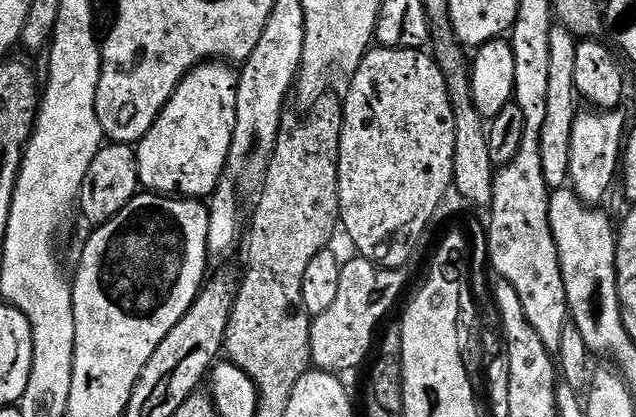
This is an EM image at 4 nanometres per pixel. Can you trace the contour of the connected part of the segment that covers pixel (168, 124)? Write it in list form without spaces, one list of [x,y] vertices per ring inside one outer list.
[[[205,63],[191,69],[185,77],[178,83],[178,87],[174,91],[174,95],[170,95],[170,99],[166,103],[166,107],[162,107],[162,111],[158,115],[158,119],[150,127],[150,131],[146,131],[146,135],[135,146],[136,150],[136,170],[140,176],[140,184],[145,190],[151,191],[157,195],[175,195],[180,199],[208,199],[216,192],[220,176],[224,174],[224,168],[228,166],[228,156],[230,155],[230,143],[234,139],[234,127],[236,126],[236,82],[238,73],[231,64],[228,63]]]

